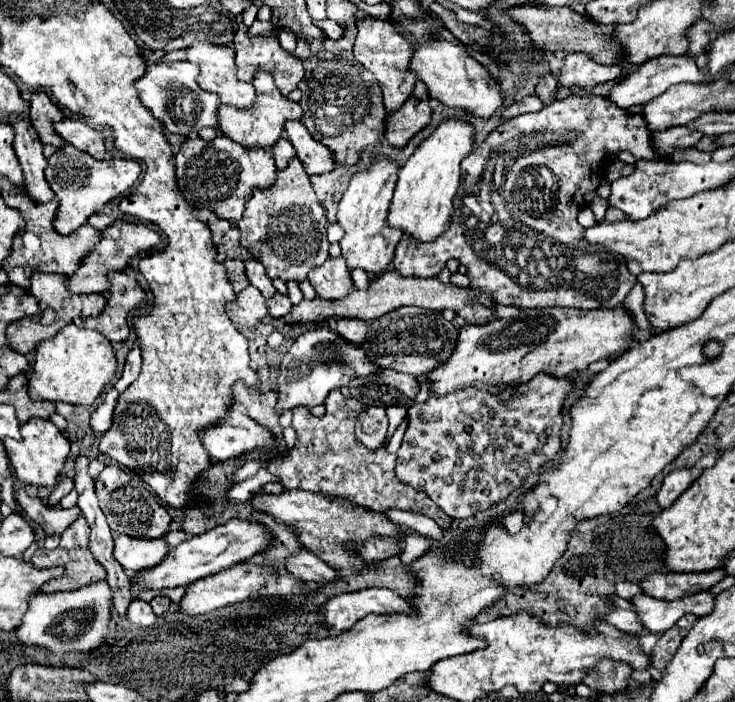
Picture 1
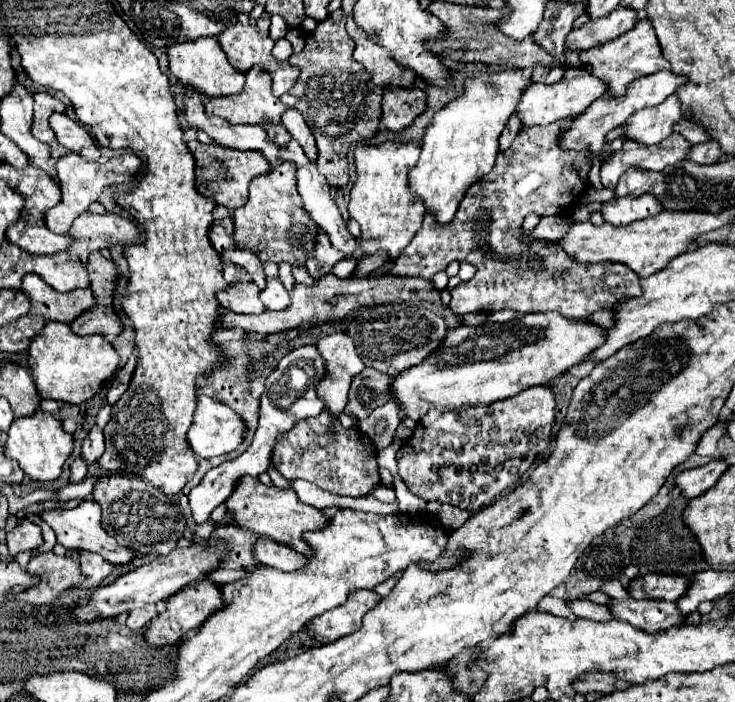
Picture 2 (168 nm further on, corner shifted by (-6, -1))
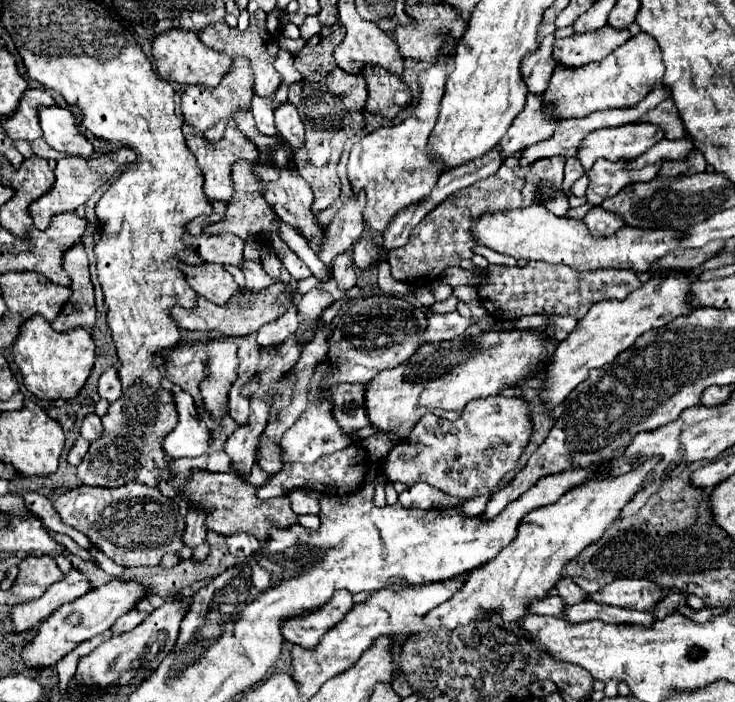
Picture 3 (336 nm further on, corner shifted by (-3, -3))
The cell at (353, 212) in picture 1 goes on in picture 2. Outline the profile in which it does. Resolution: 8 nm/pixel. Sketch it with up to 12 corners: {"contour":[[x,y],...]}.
{"contour":[[421,141],[355,147],[349,215],[391,261],[425,205],[407,175]]}

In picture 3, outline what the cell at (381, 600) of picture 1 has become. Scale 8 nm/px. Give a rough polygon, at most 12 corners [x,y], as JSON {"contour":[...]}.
{"contour":[[348,591],[310,615],[286,621],[282,635],[312,649],[346,617]]}

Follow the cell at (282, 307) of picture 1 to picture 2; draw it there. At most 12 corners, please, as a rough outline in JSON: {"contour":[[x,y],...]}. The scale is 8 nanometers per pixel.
{"contour":[[269,277],[259,297],[267,309],[289,305],[279,277]]}

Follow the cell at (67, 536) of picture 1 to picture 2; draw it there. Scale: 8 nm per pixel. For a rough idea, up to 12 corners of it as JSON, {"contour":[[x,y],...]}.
{"contour":[[97,553],[81,555],[85,581],[77,587],[101,585],[113,565]]}

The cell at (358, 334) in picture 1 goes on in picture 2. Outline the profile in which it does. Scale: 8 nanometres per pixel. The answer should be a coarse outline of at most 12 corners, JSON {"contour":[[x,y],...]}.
{"contour":[[347,333],[317,341],[325,375],[315,385],[335,419],[363,361]]}

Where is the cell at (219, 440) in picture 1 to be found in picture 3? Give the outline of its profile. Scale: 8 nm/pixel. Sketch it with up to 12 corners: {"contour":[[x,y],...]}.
{"contour":[[174,395],[178,425],[162,447],[172,457],[200,457],[208,451],[192,395]]}

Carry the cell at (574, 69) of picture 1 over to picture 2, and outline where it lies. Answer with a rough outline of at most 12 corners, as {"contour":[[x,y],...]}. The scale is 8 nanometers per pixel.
{"contour":[[567,69],[553,85],[533,83],[517,105],[523,127],[583,113],[603,81]]}

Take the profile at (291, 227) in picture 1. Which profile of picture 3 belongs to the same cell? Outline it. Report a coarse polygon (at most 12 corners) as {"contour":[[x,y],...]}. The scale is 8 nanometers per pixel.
{"contour":[[232,165],[234,197],[222,233],[240,239],[278,233],[278,217],[260,195],[280,169]]}

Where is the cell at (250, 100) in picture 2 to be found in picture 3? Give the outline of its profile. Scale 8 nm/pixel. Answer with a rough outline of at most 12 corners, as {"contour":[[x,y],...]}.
{"contour":[[238,57],[218,87],[186,87],[188,125],[208,131],[250,109],[252,67]]}

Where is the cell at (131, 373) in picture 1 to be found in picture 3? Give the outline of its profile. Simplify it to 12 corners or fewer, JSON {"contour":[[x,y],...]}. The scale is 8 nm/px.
{"contour":[[118,369],[100,377],[98,395],[108,403],[120,397]]}

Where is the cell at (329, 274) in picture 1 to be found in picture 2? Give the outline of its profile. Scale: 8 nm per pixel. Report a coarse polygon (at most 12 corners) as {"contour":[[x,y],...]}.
{"contour":[[317,227],[315,249],[305,267],[313,279],[327,275],[343,259]]}

